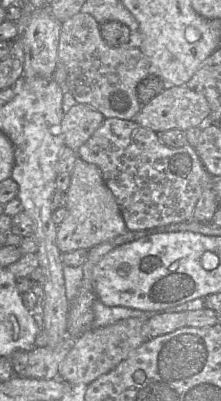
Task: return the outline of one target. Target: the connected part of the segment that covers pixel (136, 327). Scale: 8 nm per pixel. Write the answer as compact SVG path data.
M129 318L85 332L76 339L73 347L60 364L58 377L70 385L89 385L101 375L110 372L148 340L143 336L145 321L139 318Z

